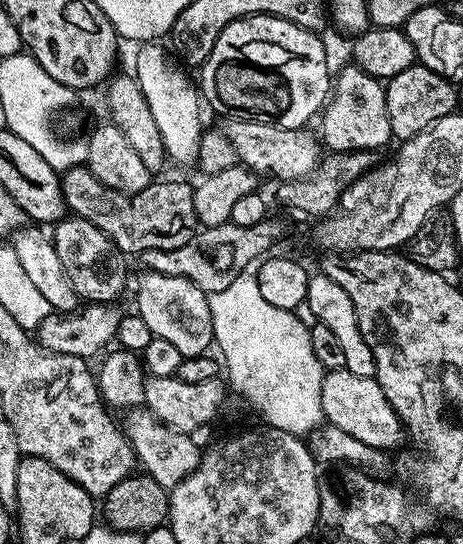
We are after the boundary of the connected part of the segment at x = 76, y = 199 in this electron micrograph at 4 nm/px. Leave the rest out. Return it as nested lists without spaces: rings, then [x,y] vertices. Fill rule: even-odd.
[[[85,164],[65,171],[61,180],[67,211],[96,224],[96,228],[127,256],[141,256],[146,250],[180,248],[180,244],[188,244],[200,229],[194,214],[194,186],[191,183],[154,180],[140,192],[125,194],[100,184]]]

